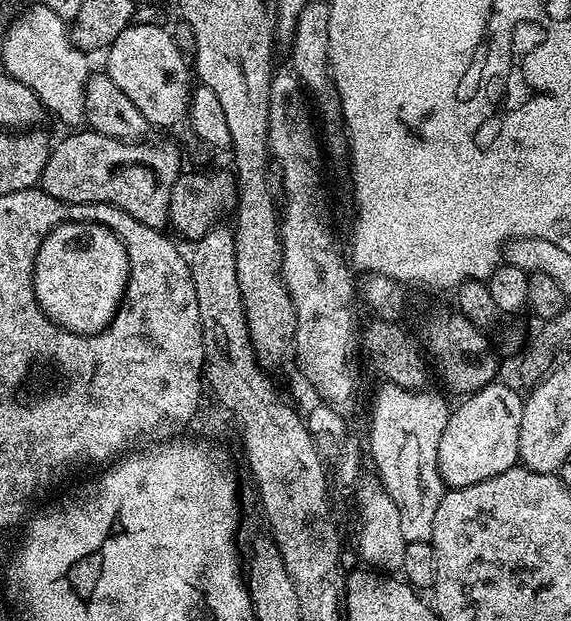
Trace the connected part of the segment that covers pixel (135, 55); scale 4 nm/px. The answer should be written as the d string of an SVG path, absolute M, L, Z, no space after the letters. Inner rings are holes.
M139 24L128 25L121 35L117 35L111 48L106 50L105 71L117 83L117 87L121 87L121 91L133 99L133 107L137 107L137 111L141 111L141 115L145 115L152 126L175 125L188 116L193 90L193 73L188 58L187 61L183 58L169 30L159 25Z

